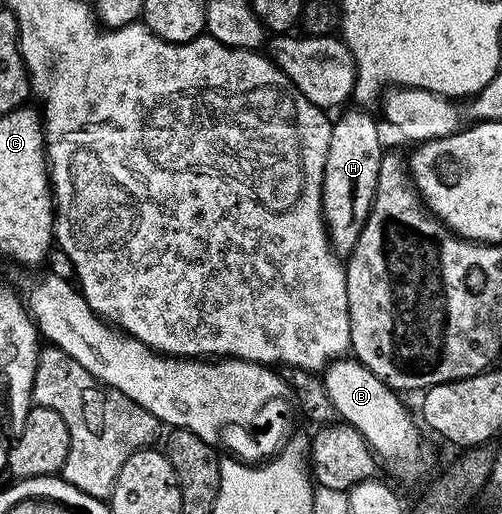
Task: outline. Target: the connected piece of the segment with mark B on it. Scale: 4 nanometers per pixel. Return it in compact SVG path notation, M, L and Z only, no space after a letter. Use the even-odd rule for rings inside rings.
M352 356L329 363L323 371L327 396L335 404L337 418L346 426L354 426L361 433L370 450L401 478L413 482L433 466L433 454L421 435L418 419L401 403L402 395L391 389L375 372ZM417 422L418 426L417 427ZM385 461L385 462L384 462Z

